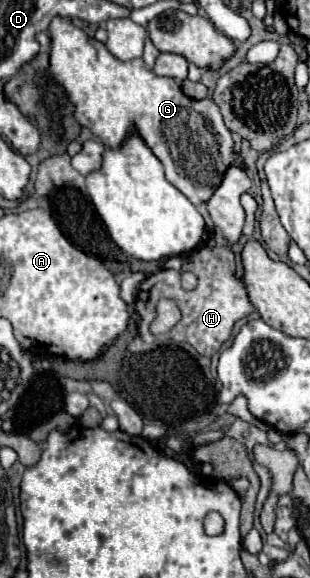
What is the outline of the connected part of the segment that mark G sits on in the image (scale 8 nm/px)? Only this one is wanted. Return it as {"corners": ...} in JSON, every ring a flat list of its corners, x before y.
{"corners":[[54,17,48,27,50,33,50,77,64,87,68,101,74,105,74,119,90,129,106,147,118,147,126,137,128,131,134,129,144,137,152,153,162,161,166,169,166,179,182,191,194,205,200,205,210,199,214,189,220,185,224,171,232,165,234,159,234,143,232,135,226,129,222,115,212,99,190,99,182,93,180,85,172,77,158,77,146,65,144,59,132,61,118,61,104,43,88,37,80,27,72,25,64,17]]}

